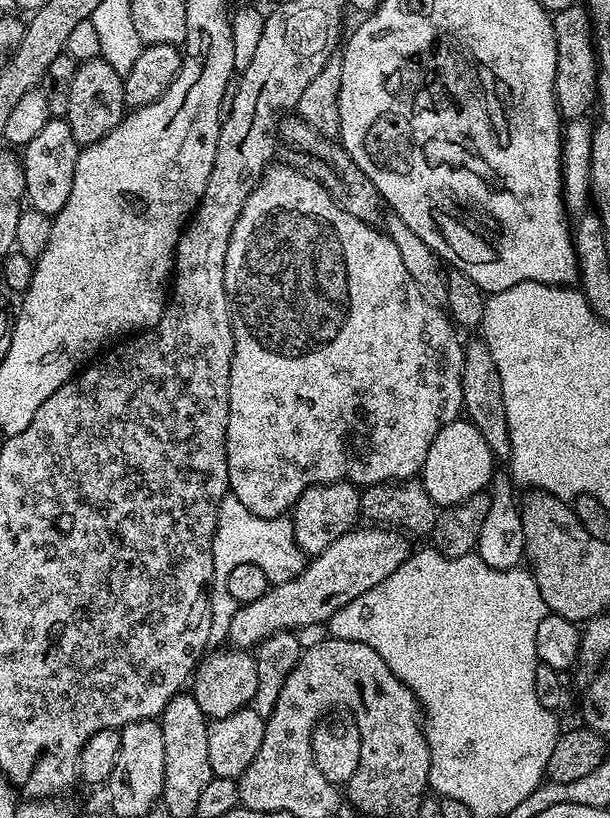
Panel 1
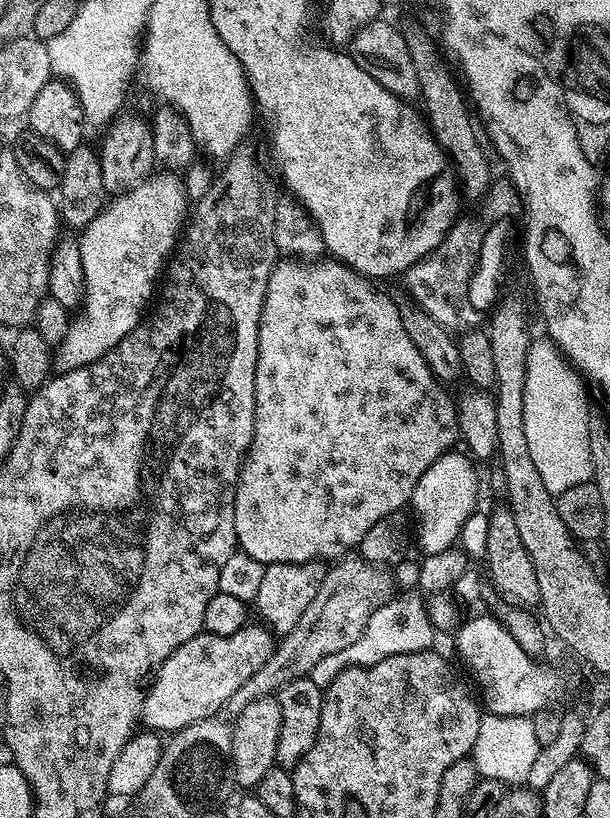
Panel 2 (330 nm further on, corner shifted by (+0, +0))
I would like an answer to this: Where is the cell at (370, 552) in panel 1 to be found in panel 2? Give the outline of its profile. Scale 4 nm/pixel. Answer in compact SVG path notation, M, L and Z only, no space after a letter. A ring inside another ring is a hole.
M256 622L238 630L238 634L219 636L203 631L190 638L156 669L152 689L145 691L140 711L143 727L157 734L171 734L202 718L210 718L250 674L258 674L273 647L273 635Z

